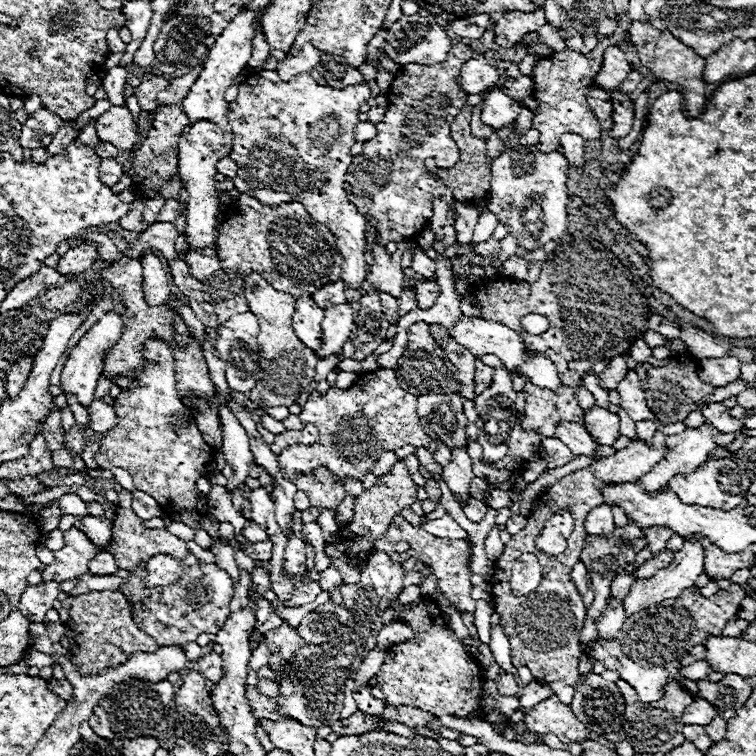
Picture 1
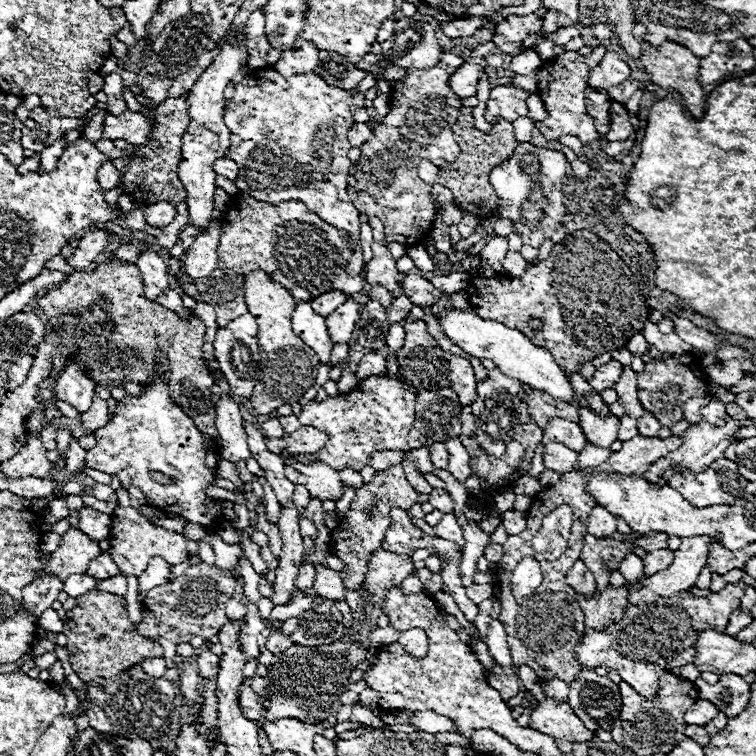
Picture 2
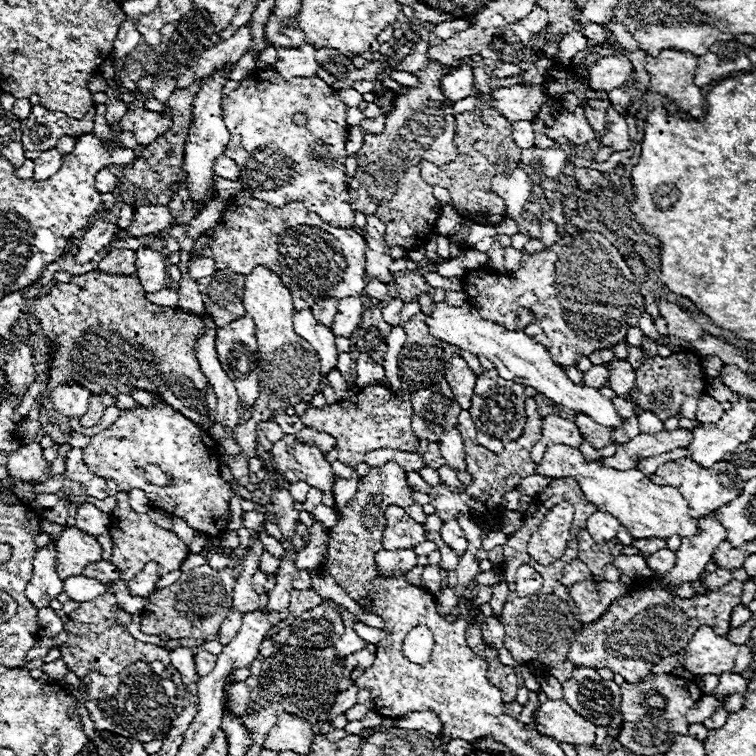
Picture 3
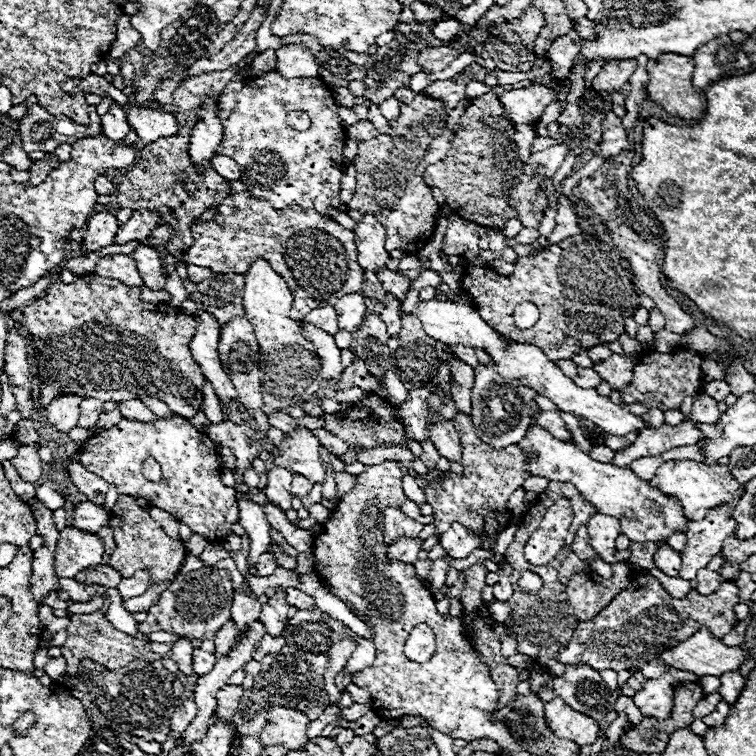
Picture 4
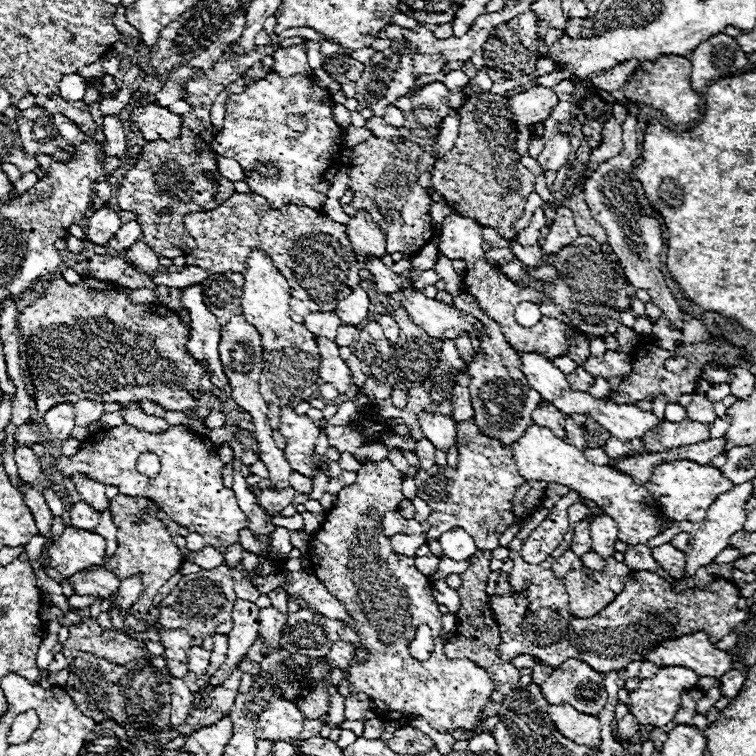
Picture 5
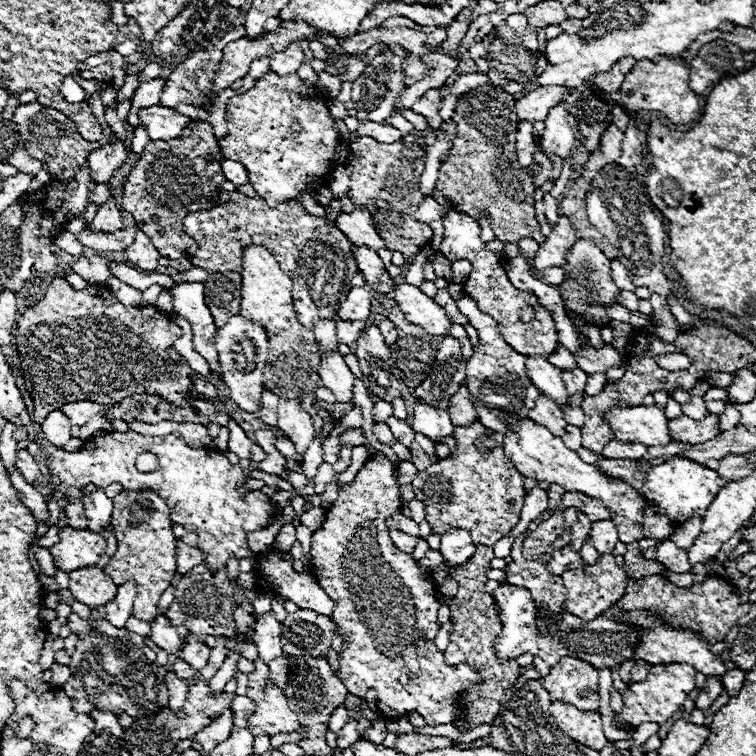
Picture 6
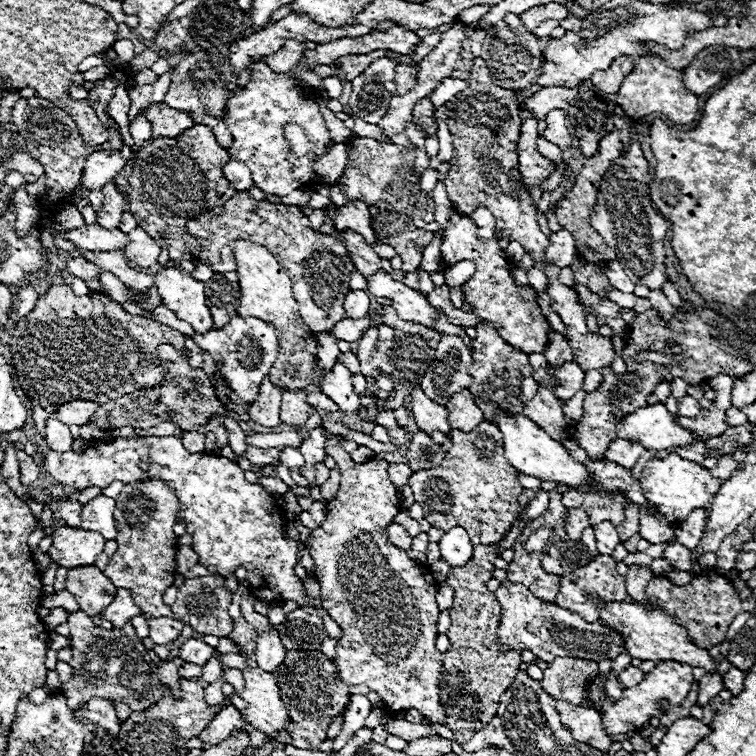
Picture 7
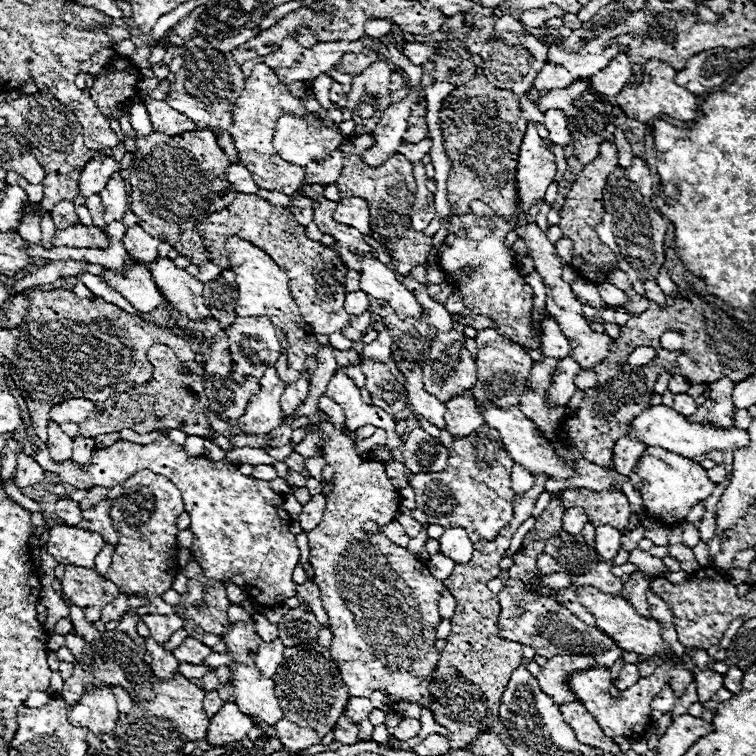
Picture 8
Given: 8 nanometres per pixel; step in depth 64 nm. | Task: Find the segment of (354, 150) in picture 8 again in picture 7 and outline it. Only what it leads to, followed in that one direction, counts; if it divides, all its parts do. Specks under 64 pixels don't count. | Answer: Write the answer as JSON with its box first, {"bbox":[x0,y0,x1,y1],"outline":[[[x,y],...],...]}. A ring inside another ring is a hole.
{"bbox":[340,138,434,272],"outline":[[[352,138],[348,142],[348,164],[340,180],[340,190],[348,200],[362,200],[368,204],[376,238],[380,244],[388,244],[396,250],[396,254],[402,258],[402,268],[400,268],[402,272],[414,272],[420,266],[422,252],[434,238],[432,232],[424,232],[422,228],[416,228],[410,218],[410,214],[414,212],[416,198],[420,194],[418,182],[420,180],[414,176],[414,154],[388,154],[388,146],[368,138]]]}

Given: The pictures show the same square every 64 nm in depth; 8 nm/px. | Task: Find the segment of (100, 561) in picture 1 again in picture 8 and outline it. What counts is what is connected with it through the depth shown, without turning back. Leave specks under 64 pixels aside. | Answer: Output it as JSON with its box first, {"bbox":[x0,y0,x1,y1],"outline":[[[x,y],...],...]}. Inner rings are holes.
{"bbox":[62,564,120,622],"outline":[[[66,564],[62,590],[76,606],[82,608],[86,620],[90,622],[96,622],[102,608],[120,594],[120,588],[116,588],[110,580],[100,578],[98,572],[74,564]]]}

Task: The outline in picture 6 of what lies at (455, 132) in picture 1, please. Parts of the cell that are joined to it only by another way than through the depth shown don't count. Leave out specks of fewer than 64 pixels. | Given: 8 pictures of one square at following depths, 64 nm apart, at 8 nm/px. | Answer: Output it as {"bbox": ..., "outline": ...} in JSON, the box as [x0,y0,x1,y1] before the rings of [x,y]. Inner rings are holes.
{"bbox":[436,84,546,244],"outline":[[[492,84],[478,86],[458,98],[452,116],[456,124],[452,156],[440,166],[436,184],[438,190],[446,194],[452,210],[472,218],[478,218],[478,212],[488,212],[498,240],[532,238],[538,244],[544,244],[546,236],[542,236],[538,228],[534,210],[534,184],[516,160],[514,142],[518,132],[518,116],[514,104],[512,94],[494,90]]]}

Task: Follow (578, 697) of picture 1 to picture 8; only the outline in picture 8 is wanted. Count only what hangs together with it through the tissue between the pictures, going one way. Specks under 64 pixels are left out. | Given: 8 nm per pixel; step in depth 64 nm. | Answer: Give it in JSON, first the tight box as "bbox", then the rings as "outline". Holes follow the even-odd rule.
{"bbox":[536,654,596,706],"outline":[[[566,654],[566,656],[554,656],[548,658],[548,662],[542,666],[542,672],[536,676],[538,684],[542,684],[542,690],[560,706],[570,700],[576,700],[574,694],[566,688],[564,678],[568,672],[582,670],[582,668],[594,668],[596,660],[592,654]]]}

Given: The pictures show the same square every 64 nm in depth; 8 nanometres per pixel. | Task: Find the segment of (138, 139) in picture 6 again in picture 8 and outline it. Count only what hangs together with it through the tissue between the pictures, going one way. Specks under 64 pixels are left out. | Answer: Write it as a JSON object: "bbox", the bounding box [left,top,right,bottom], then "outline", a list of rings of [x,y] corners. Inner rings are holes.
{"bbox":[128,102,152,138],"outline":[[[134,102],[134,104],[128,108],[128,118],[130,118],[132,128],[136,130],[138,138],[152,132],[152,124],[150,124],[150,118],[148,118],[148,112],[146,112],[144,104]]]}

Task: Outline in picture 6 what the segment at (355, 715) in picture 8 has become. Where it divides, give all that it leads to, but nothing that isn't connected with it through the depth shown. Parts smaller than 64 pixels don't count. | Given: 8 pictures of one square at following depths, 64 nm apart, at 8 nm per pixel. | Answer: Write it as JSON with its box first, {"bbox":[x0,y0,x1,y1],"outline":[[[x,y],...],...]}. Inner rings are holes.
{"bbox":[336,716,361,750],"outline":[[[350,716],[348,722],[344,724],[344,728],[336,734],[338,736],[338,750],[344,750],[346,746],[352,746],[356,740],[358,740],[358,721],[361,719],[361,716]]]}

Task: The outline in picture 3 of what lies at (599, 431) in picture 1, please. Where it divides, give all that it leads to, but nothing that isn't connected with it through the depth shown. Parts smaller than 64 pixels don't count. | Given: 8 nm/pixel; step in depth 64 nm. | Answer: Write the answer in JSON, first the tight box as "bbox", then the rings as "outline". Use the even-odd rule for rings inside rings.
{"bbox":[574,414,614,448],"outline":[[[578,414],[574,422],[576,422],[578,430],[582,432],[582,438],[588,440],[594,448],[604,448],[610,444],[610,434],[614,432],[612,428],[602,428],[602,424],[598,424],[582,414]]]}

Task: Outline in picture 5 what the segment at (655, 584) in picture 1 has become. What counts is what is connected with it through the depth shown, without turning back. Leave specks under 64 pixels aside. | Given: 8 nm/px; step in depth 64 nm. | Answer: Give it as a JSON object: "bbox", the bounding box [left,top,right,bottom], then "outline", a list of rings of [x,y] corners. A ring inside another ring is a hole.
{"bbox":[664,480,752,576],"outline":[[[752,480],[744,482],[744,484],[736,484],[730,492],[724,492],[722,496],[718,496],[718,500],[710,506],[710,512],[706,514],[706,520],[698,522],[698,524],[670,524],[670,528],[664,532],[666,536],[676,536],[678,532],[688,532],[690,534],[690,546],[684,550],[686,552],[686,574],[694,576],[696,568],[710,564],[730,542],[730,536],[736,534],[738,530],[744,528],[746,522],[746,510],[744,504],[748,502],[748,498],[752,496]]]}

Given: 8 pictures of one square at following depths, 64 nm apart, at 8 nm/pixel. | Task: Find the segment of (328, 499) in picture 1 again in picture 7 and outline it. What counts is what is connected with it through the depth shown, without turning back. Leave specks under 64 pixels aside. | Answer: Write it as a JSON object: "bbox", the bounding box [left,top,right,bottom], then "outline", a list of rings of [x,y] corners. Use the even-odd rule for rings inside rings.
{"bbox":[280,390,310,438],"outline":[[[304,390],[284,392],[282,394],[282,408],[280,408],[282,422],[296,424],[304,432],[304,438],[308,438],[308,432],[304,430],[304,422],[308,420],[308,410],[310,410],[310,404],[306,402],[306,398],[308,398],[308,394]]]}

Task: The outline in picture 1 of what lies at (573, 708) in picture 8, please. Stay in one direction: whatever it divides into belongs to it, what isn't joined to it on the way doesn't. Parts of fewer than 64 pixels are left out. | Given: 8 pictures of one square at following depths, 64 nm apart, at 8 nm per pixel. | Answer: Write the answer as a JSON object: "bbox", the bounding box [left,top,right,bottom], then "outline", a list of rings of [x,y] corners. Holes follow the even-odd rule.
{"bbox":[524,696,590,744],"outline":[[[550,696],[536,704],[524,718],[526,730],[538,734],[556,734],[564,744],[590,738],[590,730],[574,716],[570,706]]]}

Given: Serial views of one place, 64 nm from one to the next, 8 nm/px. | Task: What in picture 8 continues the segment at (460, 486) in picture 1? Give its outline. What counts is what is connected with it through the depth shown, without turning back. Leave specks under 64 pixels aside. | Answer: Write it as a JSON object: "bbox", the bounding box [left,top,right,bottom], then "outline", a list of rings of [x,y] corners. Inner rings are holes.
{"bbox":[404,366,444,428],"outline":[[[414,366],[410,368],[406,374],[404,374],[404,386],[408,390],[408,398],[410,398],[410,404],[412,404],[412,410],[414,414],[420,414],[424,416],[430,424],[434,424],[436,428],[444,428],[444,404],[438,402],[438,398],[430,396],[426,390],[424,390],[424,384],[422,384],[422,368],[420,366]]]}

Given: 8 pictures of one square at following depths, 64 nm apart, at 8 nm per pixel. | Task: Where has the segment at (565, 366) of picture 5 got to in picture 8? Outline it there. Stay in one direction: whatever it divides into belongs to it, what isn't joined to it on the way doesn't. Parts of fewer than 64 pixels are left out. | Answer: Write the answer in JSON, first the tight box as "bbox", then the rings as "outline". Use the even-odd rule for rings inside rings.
{"bbox":[540,318,570,358],"outline":[[[544,318],[542,320],[542,338],[540,338],[540,350],[550,356],[550,358],[562,358],[570,354],[570,346],[566,336],[562,334],[558,322],[554,318]]]}

